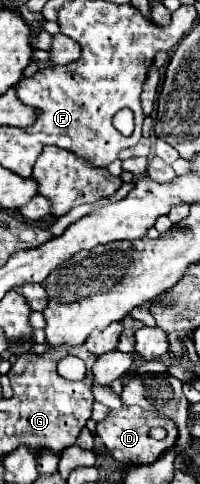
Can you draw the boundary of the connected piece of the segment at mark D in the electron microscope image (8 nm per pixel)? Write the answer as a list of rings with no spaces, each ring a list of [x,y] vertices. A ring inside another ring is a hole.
[[[124,407],[118,411],[110,411],[108,417],[100,423],[96,423],[96,433],[100,435],[102,443],[106,445],[106,449],[120,461],[120,463],[152,463],[160,453],[164,453],[164,449],[172,449],[176,439],[178,439],[178,429],[172,421],[158,417],[152,411],[144,411],[140,407]],[[156,429],[162,429],[164,433],[160,437],[154,435]]]

